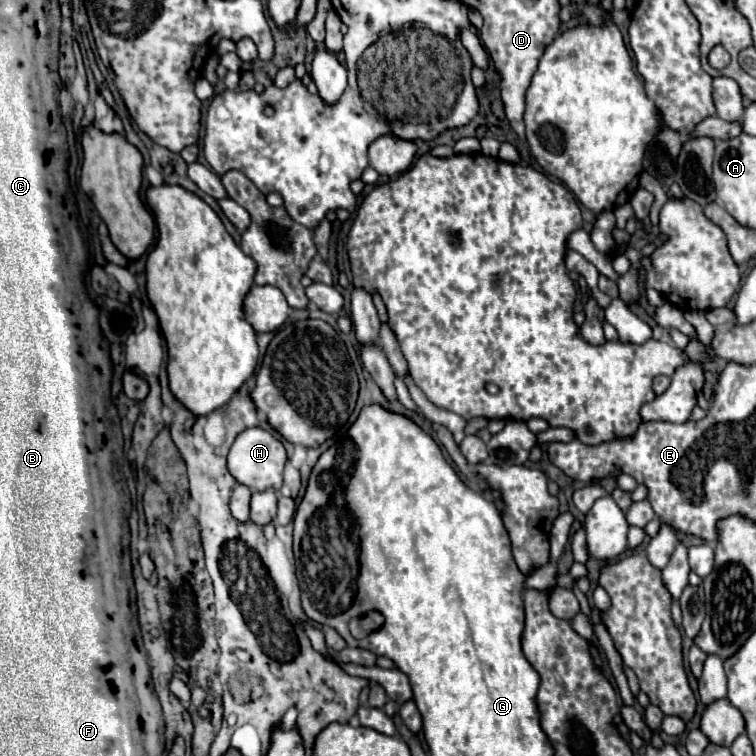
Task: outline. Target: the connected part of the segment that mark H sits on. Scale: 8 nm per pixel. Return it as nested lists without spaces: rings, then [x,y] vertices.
[[[248,428],[248,430],[240,432],[228,454],[230,474],[236,478],[238,484],[244,484],[256,492],[262,492],[268,488],[280,490],[284,464],[286,464],[286,450],[284,450],[282,442],[262,428]]]

